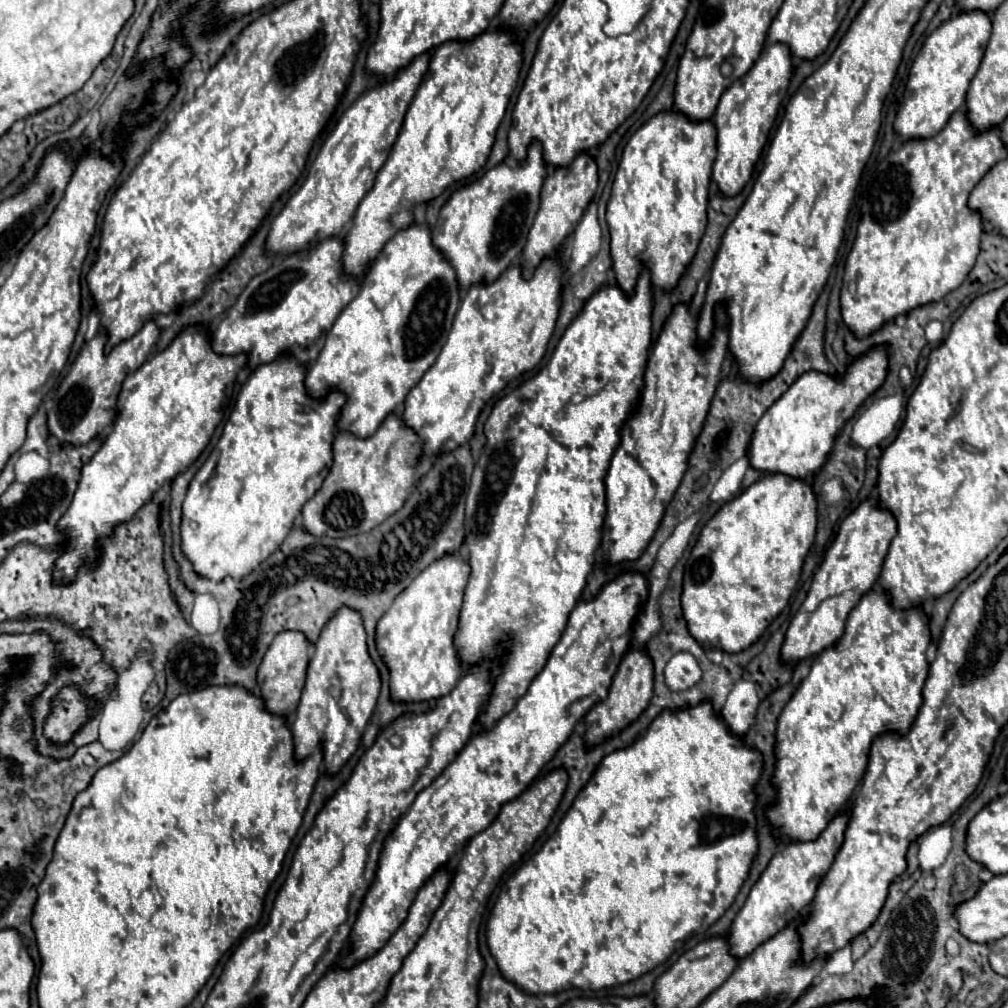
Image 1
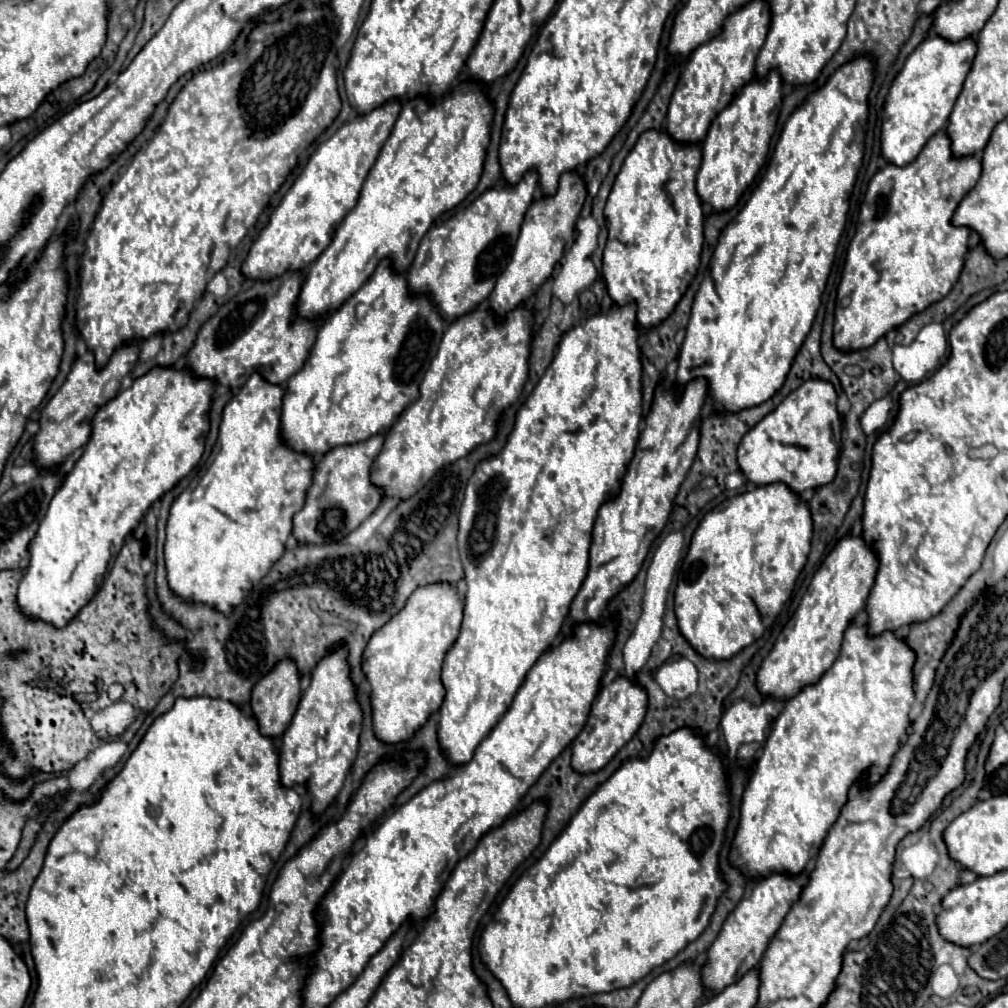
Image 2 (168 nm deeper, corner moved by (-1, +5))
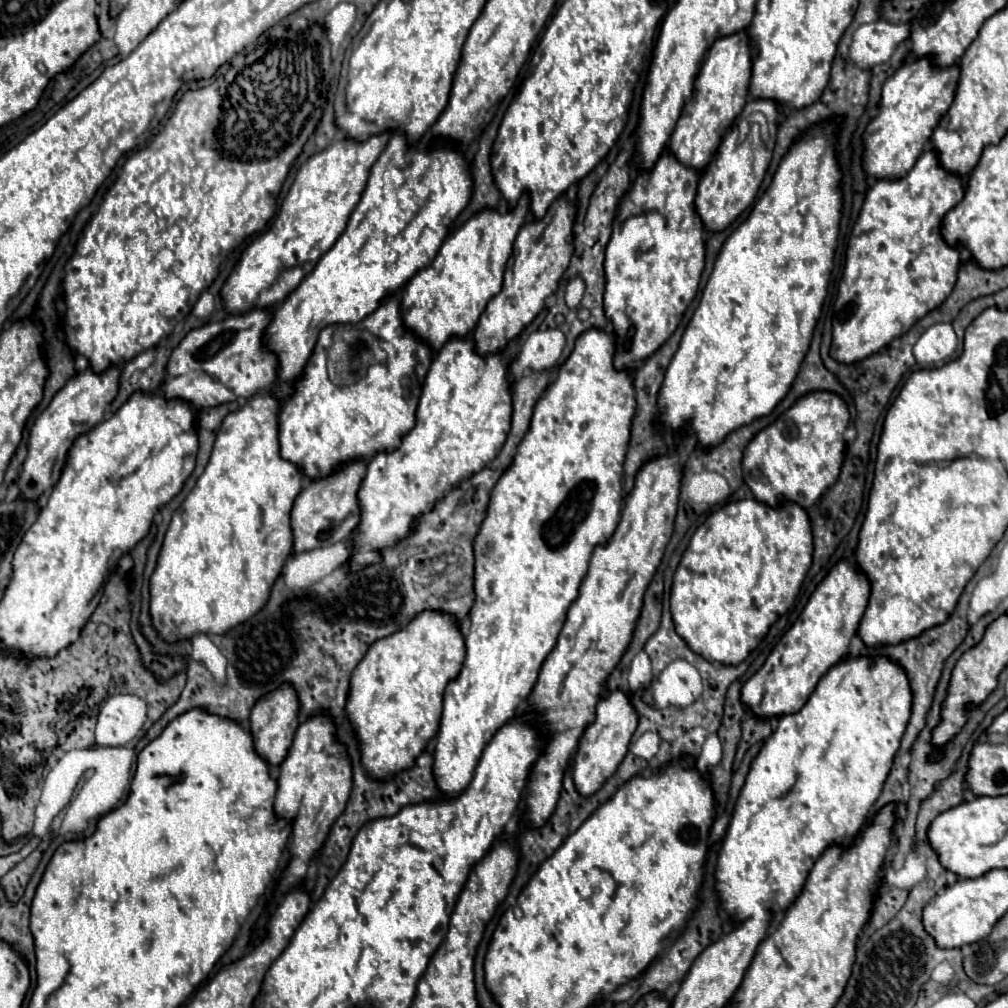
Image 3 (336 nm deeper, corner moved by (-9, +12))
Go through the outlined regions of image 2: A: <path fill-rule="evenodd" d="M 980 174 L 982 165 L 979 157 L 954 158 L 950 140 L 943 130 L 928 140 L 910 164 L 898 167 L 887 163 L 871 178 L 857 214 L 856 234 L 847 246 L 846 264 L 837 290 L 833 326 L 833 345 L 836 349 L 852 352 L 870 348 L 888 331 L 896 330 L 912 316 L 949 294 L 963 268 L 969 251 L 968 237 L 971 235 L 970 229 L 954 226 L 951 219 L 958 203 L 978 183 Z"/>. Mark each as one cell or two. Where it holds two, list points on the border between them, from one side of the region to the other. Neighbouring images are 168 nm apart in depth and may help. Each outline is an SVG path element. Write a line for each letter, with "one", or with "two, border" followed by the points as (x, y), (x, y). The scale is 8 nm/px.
A: one

